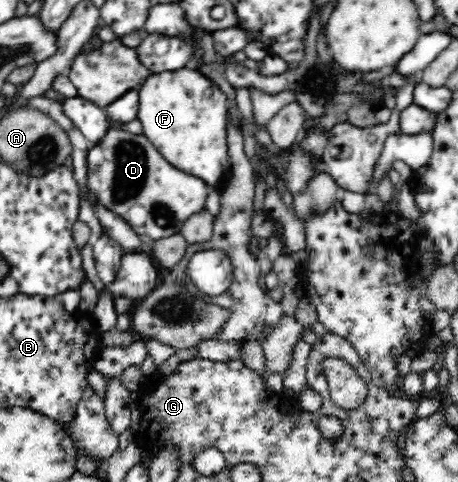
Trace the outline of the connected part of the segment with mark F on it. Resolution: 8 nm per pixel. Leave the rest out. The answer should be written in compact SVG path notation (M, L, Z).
M191 66L149 75L137 89L138 119L142 122L142 133L175 168L203 178L213 189L229 166L229 106L226 92Z

